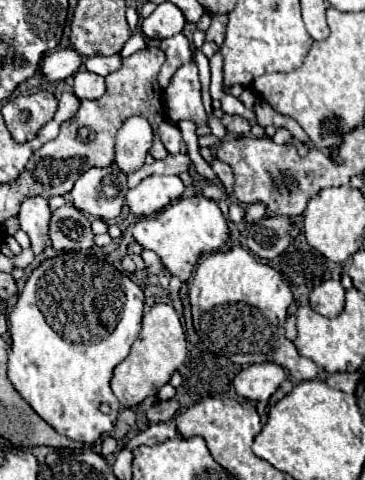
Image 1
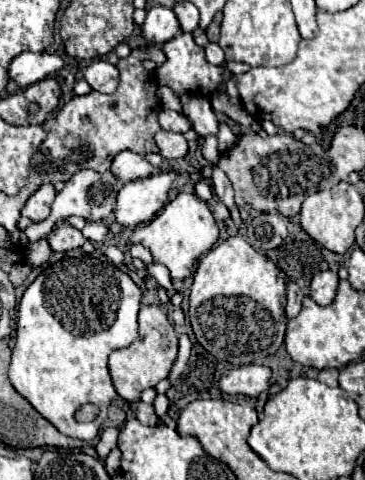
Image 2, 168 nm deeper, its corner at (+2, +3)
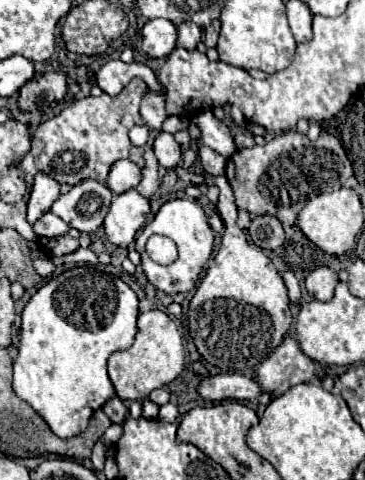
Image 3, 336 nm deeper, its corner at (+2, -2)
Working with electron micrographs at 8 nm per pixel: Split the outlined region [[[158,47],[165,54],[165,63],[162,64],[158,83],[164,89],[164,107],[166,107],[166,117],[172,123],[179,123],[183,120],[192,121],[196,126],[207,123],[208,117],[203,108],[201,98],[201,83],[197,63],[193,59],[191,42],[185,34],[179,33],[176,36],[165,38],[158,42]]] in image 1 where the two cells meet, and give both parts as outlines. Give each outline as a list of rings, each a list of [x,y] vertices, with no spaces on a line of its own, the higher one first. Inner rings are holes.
[[[179,33],[176,36],[165,38],[158,42],[158,47],[165,54],[165,63],[162,64],[158,83],[164,89],[169,85],[173,73],[182,66],[185,61],[193,59],[191,42],[185,34]]]
[[[194,59],[185,61],[164,88],[166,117],[172,123],[189,120],[197,127],[207,123],[207,113],[201,102],[201,89],[197,63]]]

